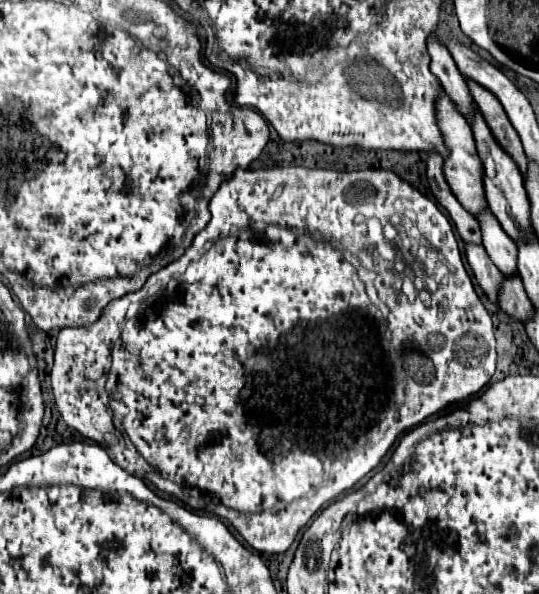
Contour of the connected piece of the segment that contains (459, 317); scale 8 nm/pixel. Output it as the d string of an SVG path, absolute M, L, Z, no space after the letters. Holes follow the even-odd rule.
M268 167L259 169L259 171L239 168L235 177L231 177L231 181L225 181L221 185L221 189L215 193L215 197L209 203L209 211L213 215L209 225L195 237L191 249L187 249L183 259L179 259L179 261L167 265L165 269L161 269L159 273L151 275L147 279L147 285L137 295L127 295L119 301L113 301L103 311L103 317L95 325L89 325L89 329L61 329L59 331L57 345L55 345L55 363L53 363L53 369L49 373L51 387L53 387L53 395L55 395L55 405L63 417L63 421L69 427L73 427L75 431L79 431L81 435L89 437L91 441L95 441L99 445L107 445L105 435L113 433L113 435L117 435L117 445L113 445L113 447L107 445L107 449L127 451L127 441L117 431L117 427L119 427L127 433L127 437L137 447L137 451L155 467L155 469L151 467L151 471L149 471L143 465L143 459L139 455L135 459L135 465L131 465L125 455L117 455L117 457L113 455L113 459L125 471L139 471L139 473L143 471L145 477L159 491L169 493L171 497L179 499L181 503L185 503L193 509L201 509L201 511L225 517L253 549L265 551L265 553L285 553L289 549L289 545L293 543L297 531L303 525L307 525L307 521L325 503L333 501L343 491L349 491L373 467L379 465L379 461L385 457L385 453L389 451L389 447L393 445L395 437L401 431L407 431L407 429L423 423L427 417L443 411L445 407L479 393L491 381L491 377L495 373L495 359L497 359L493 321L489 311L485 309L485 305L477 297L473 283L471 283L471 277L467 275L467 271L463 267L459 245L449 219L437 209L435 203L431 203L427 197L423 197L419 191L415 191L409 183L401 181L391 171L341 173L341 171L331 171L331 169L305 169L305 167ZM261 205L271 205L271 215L275 211L277 225L267 225L261 231L255 231L251 225L247 225L245 213L251 215ZM233 227L237 227L237 229L249 227L249 229L247 231L235 231L233 235L227 235L227 231ZM415 227L421 231L421 235L425 239L425 247L427 247L427 261L425 261L427 269L425 269L425 273L435 281L435 291L431 293L431 305L429 307L426 307L419 298L419 292L425 288L423 279L411 271L411 267L405 263L403 251L399 249L401 229L415 229ZM306 231L315 237L331 239L331 245L335 245L335 249L329 247L325 241L315 241L313 237L307 237ZM395 259L399 259L398 275L394 275L394 272L396 273L394 269ZM366 268L381 268L379 272L381 274L378 274L378 278L381 281L384 278L384 289L375 288L376 275ZM133 303L139 305L139 309L131 319L127 319L127 309ZM375 306L387 306L389 310L386 317L387 323ZM243 321L267 321L267 327L263 331L259 331L257 339L241 343L243 341ZM392 353L400 354L403 357L405 377L403 377L403 369L399 369L399 363L395 363L391 359ZM371 377L391 381L391 385L397 385L397 381L403 377L403 382L405 382L403 405L397 406L393 400L389 400L387 386L385 384L383 386L383 381L373 381Z

